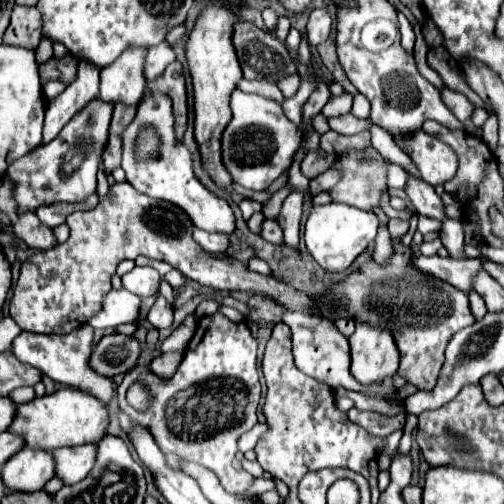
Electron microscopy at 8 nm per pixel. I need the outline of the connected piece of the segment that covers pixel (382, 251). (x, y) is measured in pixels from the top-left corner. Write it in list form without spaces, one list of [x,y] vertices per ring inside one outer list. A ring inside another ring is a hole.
[[[380,224],[378,234],[376,234],[376,240],[374,240],[374,242],[376,242],[376,248],[374,248],[374,260],[384,262],[386,258],[390,258],[392,242],[390,242],[390,234],[388,234],[386,224]]]

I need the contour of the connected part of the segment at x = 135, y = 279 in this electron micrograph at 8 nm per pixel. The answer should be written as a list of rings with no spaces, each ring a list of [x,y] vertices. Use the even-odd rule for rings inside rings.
[[[134,266],[134,270],[122,276],[122,284],[126,290],[140,298],[154,296],[160,284],[160,274],[152,266]]]

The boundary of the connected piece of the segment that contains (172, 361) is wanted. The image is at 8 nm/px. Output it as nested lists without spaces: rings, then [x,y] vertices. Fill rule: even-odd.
[[[178,352],[162,354],[155,357],[149,364],[150,372],[158,378],[170,378],[182,361],[183,354]]]

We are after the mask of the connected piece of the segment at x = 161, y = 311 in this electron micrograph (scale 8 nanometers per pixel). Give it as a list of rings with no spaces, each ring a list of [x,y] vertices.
[[[158,296],[158,300],[154,302],[154,306],[148,312],[148,322],[154,328],[170,328],[172,320],[174,320],[172,318],[172,306],[162,296]]]

